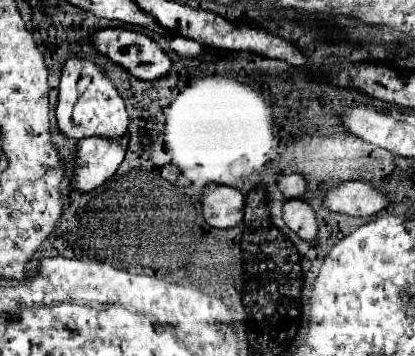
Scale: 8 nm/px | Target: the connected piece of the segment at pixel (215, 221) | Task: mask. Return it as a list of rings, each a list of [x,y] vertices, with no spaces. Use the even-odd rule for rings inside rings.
[[[208,185],[202,195],[204,219],[212,227],[236,227],[244,219],[244,195],[234,187]]]

